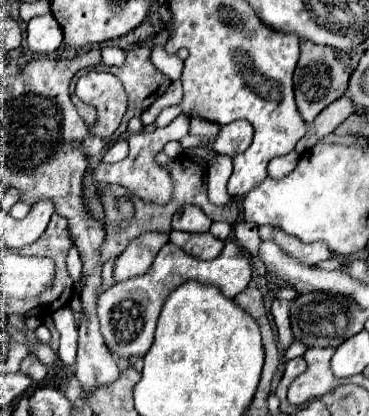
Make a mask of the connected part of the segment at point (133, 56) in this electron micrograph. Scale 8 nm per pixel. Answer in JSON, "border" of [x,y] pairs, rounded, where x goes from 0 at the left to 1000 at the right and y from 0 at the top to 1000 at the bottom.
{"border":[[[371,111],[371,115],[355,115],[344,125],[344,154],[333,159],[263,159],[257,168],[290,168],[290,173],[306,173],[317,188],[333,192],[333,207],[339,207],[339,221],[350,231],[350,255],[344,255],[344,269],[339,269],[339,284],[317,313],[317,327],[339,317],[344,308],[344,293],[360,284],[360,279],[377,279],[388,269],[388,245],[431,216],[436,197],[442,197],[442,178],[415,159],[409,139],[404,139],[409,120],[393,115],[393,111]]]}

